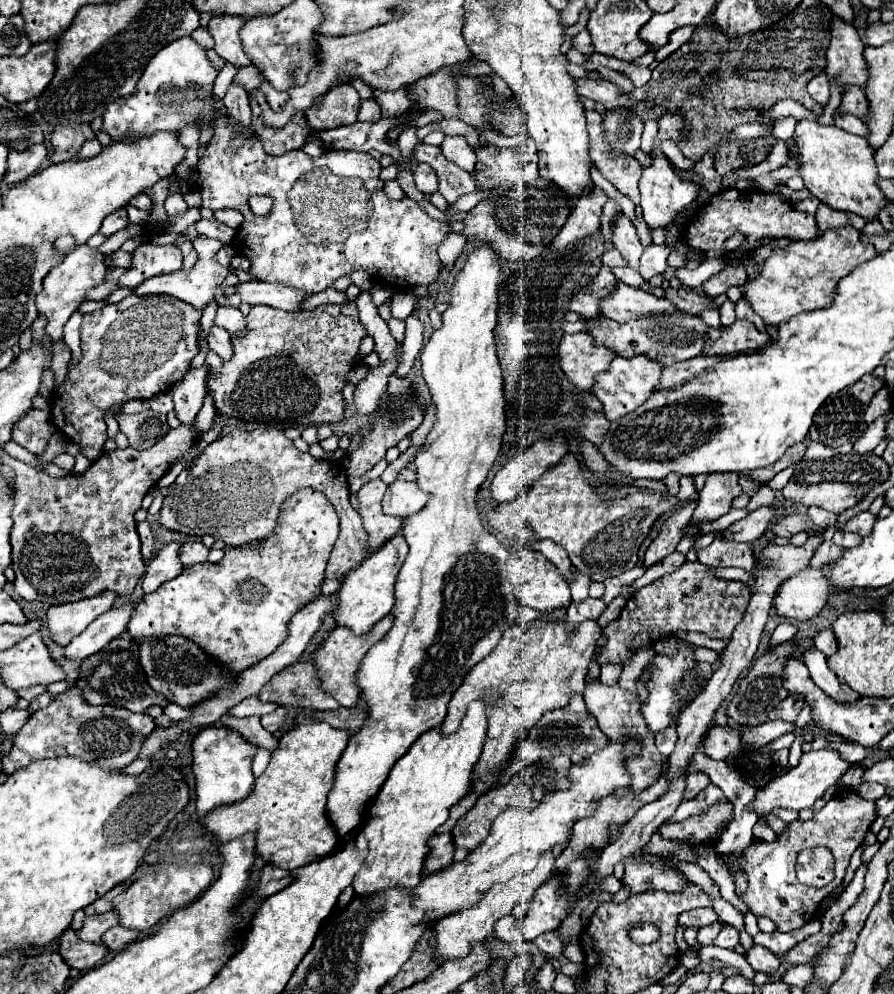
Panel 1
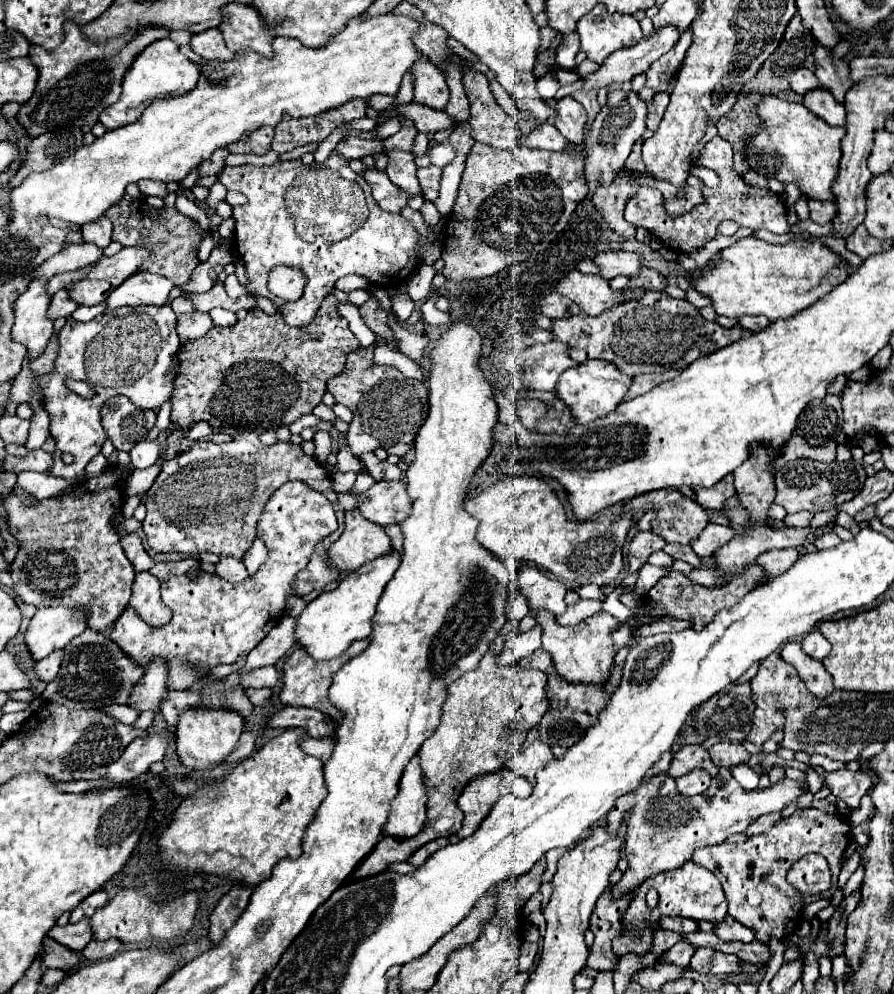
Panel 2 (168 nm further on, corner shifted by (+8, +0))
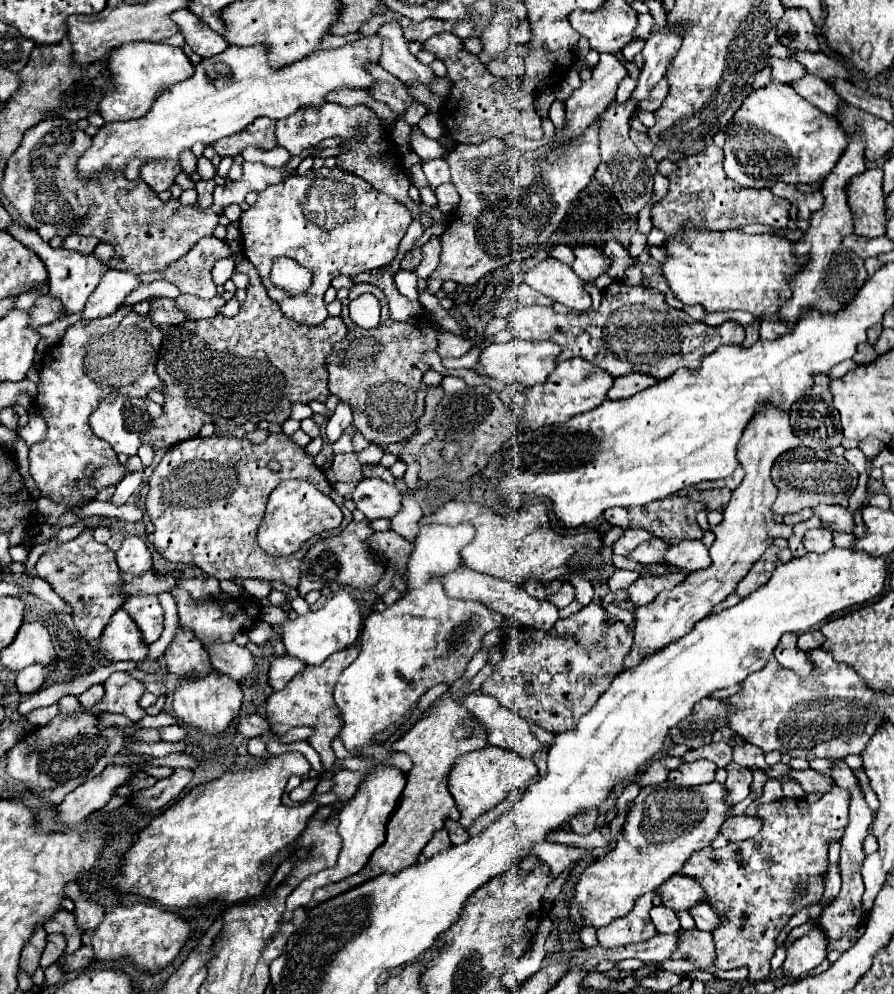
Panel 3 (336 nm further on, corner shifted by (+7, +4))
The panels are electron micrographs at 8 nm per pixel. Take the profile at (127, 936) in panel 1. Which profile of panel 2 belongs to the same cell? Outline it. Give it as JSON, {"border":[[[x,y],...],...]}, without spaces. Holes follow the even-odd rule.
{"border":[[[115,939],[109,941],[91,941],[83,951],[81,957],[85,963],[95,963],[95,961],[103,961],[111,955],[115,955],[121,949],[121,943]]]}

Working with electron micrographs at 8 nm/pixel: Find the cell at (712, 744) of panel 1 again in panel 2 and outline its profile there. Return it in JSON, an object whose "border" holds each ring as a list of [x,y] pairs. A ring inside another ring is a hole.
{"border":[[[685,745],[681,747],[675,755],[673,755],[673,761],[671,761],[671,767],[667,769],[667,775],[677,779],[693,769],[705,769],[708,771],[712,777],[718,773],[718,768],[711,763],[709,759],[709,751],[701,745]]]}

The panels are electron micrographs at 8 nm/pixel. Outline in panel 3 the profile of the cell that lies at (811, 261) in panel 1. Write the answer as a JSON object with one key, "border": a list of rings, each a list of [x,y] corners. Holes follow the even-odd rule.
{"border":[[[740,231],[724,233],[684,233],[664,241],[668,259],[662,273],[684,305],[704,305],[708,313],[742,309],[752,315],[772,317],[792,297],[790,277],[796,275],[810,257],[796,255],[794,243],[776,235],[744,235]]]}

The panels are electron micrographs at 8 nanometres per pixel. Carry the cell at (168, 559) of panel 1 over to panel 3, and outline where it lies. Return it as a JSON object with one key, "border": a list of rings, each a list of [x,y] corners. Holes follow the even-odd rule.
{"border":[[[158,595],[126,597],[122,607],[136,621],[136,625],[142,631],[142,637],[148,645],[154,643],[160,637],[162,627],[164,627],[164,609],[160,605]]]}

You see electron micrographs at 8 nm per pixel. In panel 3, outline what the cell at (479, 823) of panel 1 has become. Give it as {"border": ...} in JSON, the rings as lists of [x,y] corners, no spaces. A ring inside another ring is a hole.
{"border":[[[488,745],[482,751],[460,757],[460,761],[456,761],[448,777],[448,789],[462,813],[460,825],[468,829],[480,815],[494,809],[498,803],[502,803],[514,789],[526,787],[530,781],[536,779],[538,779],[538,769],[532,761],[524,761],[524,757],[520,759],[518,753],[500,747]]]}

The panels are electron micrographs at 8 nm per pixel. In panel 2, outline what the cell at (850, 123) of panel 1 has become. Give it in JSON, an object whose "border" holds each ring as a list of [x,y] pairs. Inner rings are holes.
{"border":[[[815,87],[803,95],[803,105],[809,111],[815,111],[823,121],[829,125],[845,125],[845,107],[843,103],[835,101],[831,93],[823,87]]]}

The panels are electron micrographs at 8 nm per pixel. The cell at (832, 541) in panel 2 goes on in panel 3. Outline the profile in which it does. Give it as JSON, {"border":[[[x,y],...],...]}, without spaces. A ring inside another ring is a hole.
{"border":[[[820,527],[820,529],[808,529],[806,535],[804,535],[804,539],[802,539],[802,543],[804,543],[804,547],[808,551],[824,553],[824,551],[828,551],[832,547],[832,533],[828,529],[824,529],[824,527]]]}

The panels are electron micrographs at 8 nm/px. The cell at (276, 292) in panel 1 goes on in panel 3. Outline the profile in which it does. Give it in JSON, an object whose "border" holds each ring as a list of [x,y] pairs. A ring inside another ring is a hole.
{"border":[[[180,295],[176,299],[176,303],[180,303],[180,309],[184,309],[188,313],[188,317],[192,319],[208,319],[208,317],[216,317],[220,313],[220,297],[212,297],[212,299],[202,299],[196,295]]]}

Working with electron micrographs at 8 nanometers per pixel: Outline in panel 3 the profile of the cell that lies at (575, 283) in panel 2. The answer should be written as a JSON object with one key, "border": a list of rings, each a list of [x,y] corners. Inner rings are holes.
{"border":[[[554,257],[538,263],[522,277],[522,281],[562,305],[578,311],[590,309],[590,295],[584,289],[584,281],[568,265],[560,263]]]}

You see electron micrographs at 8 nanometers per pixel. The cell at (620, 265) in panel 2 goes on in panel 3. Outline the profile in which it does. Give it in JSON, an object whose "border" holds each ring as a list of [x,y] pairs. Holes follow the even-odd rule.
{"border":[[[574,247],[574,255],[576,259],[572,269],[588,285],[594,285],[594,281],[608,271],[610,259],[600,247]]]}

